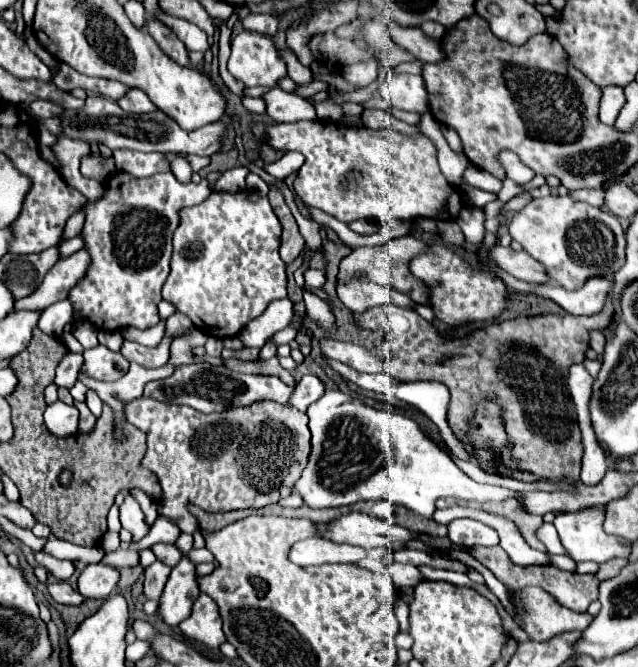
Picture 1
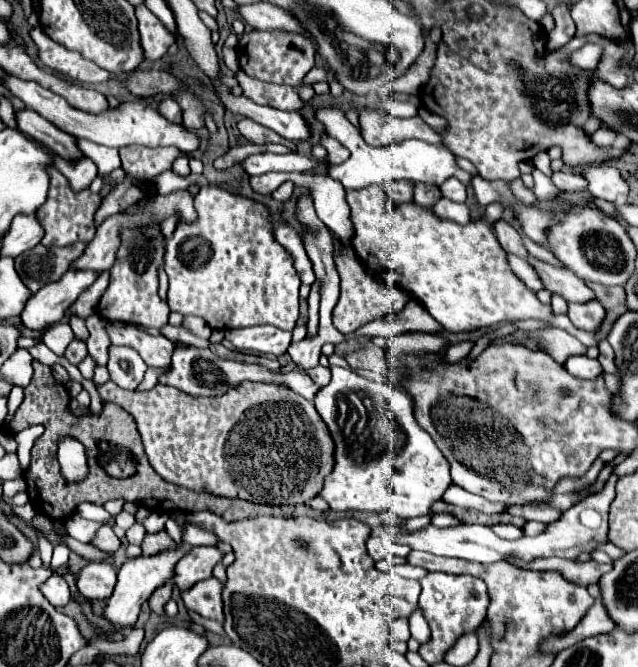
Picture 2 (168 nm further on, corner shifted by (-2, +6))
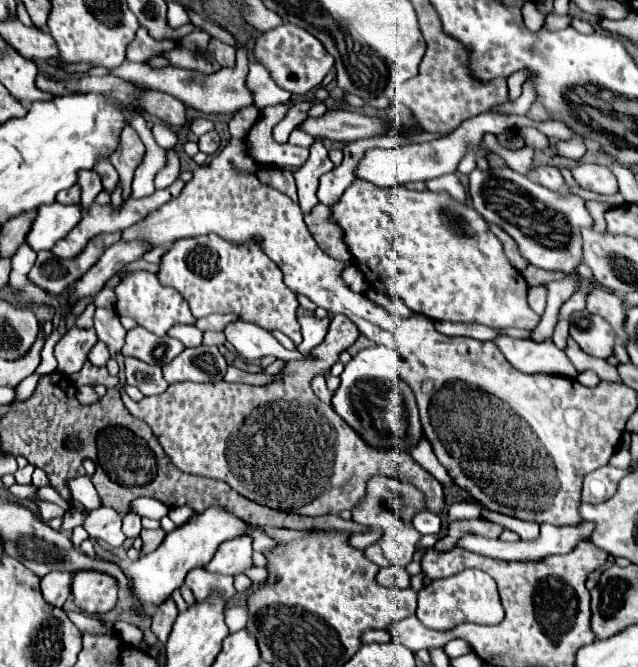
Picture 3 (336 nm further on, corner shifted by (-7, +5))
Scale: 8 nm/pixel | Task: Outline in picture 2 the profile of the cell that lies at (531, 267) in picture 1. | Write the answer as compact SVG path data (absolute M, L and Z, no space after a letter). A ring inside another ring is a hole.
M528 258L528 262L530 262L530 266L534 266L538 276L542 278L542 284L546 286L546 290L560 294L564 300L588 302L594 298L594 292L580 278L576 278L574 272L570 272L568 268L552 266L552 264L536 260L536 258Z

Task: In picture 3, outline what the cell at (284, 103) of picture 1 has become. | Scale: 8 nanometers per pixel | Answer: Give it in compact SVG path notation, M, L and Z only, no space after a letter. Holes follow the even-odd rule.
M241 44L237 54L237 65L233 69L219 69L211 75L205 75L201 71L189 71L189 69L175 69L175 67L165 67L165 69L153 69L145 63L131 63L125 61L123 65L111 69L113 77L125 79L125 81L137 81L141 85L153 87L157 91L169 93L175 99L179 99L181 103L185 103L187 107L203 113L203 115L213 115L213 113L231 113L237 111L241 107L247 107L253 103L253 95L251 91L245 87L245 77L248 74L248 57L245 45Z

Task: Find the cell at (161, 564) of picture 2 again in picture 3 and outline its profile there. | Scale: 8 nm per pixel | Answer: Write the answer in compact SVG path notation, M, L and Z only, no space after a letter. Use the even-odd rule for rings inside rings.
M219 505L209 507L203 513L195 513L187 523L175 527L171 533L165 535L163 543L149 555L141 555L135 563L131 563L127 567L127 577L131 579L131 587L133 587L133 595L139 603L147 603L147 605L161 605L165 599L171 597L171 593L175 589L179 589L183 585L185 575L195 569L195 567L203 567L207 565L217 547L229 539L235 537L243 537L249 531L261 531L273 539L281 539L281 541L289 541L289 535L295 537L303 537L305 531L287 531L287 529L275 529L275 527L259 527L259 525L251 525L239 517L235 517L231 511L221 509Z

